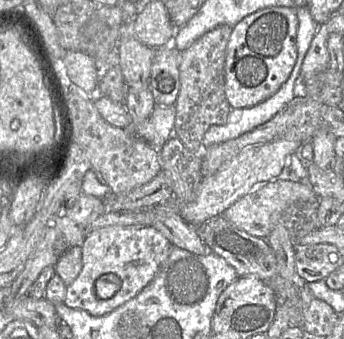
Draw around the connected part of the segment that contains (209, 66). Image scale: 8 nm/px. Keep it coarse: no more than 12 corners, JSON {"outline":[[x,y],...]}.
{"outline":[[232,29],[180,53],[174,135],[201,153],[231,110],[224,68]]}

